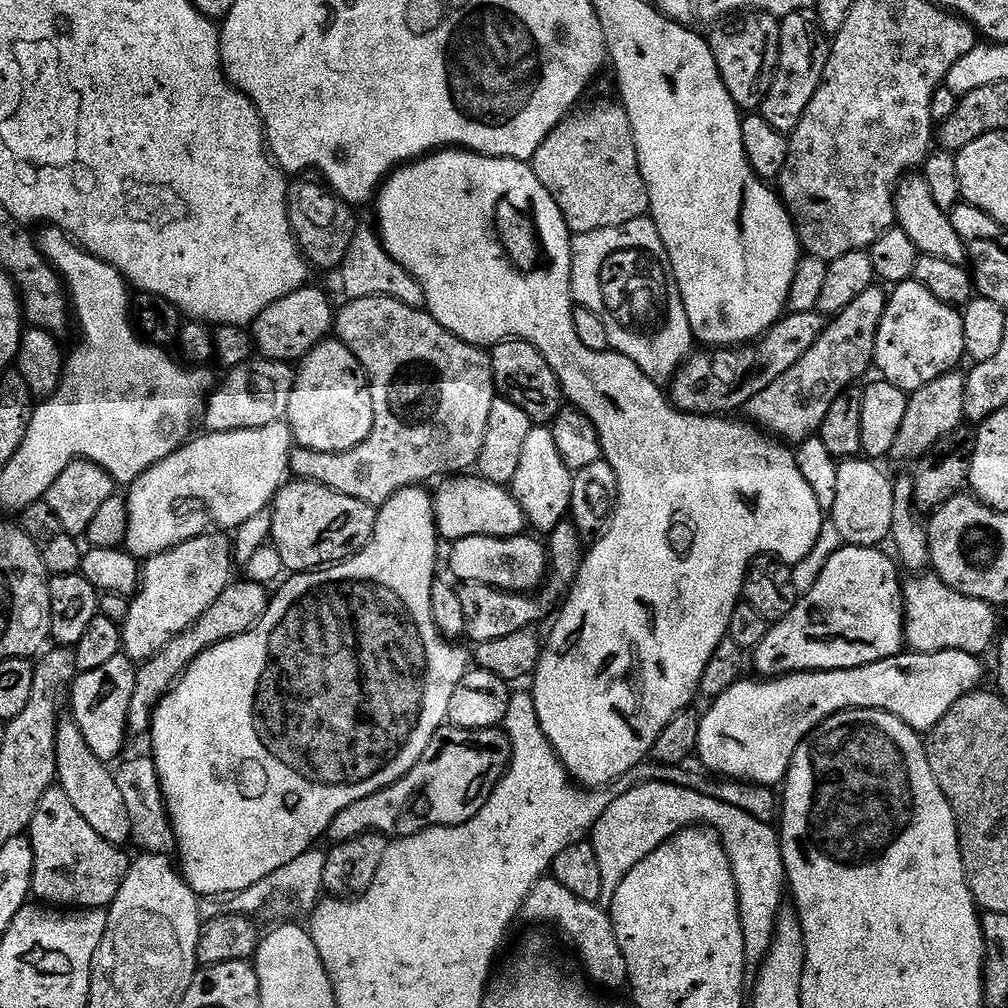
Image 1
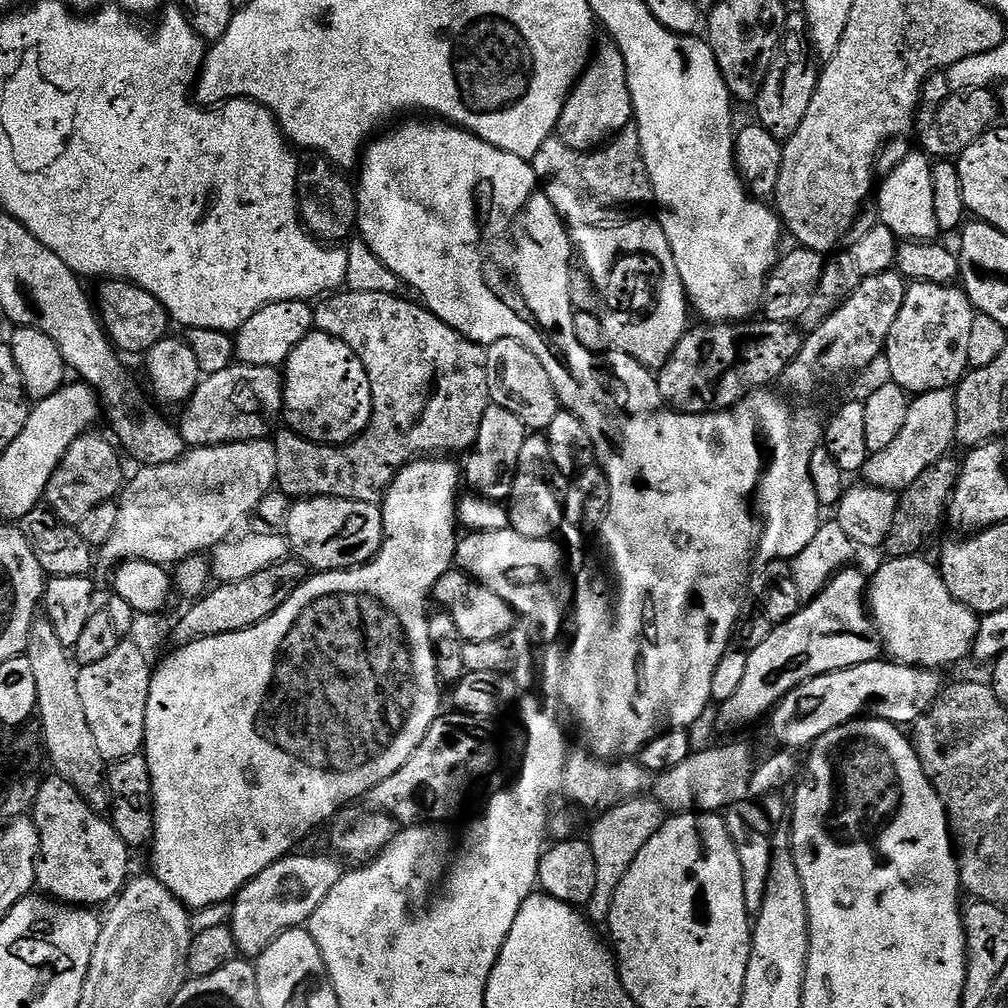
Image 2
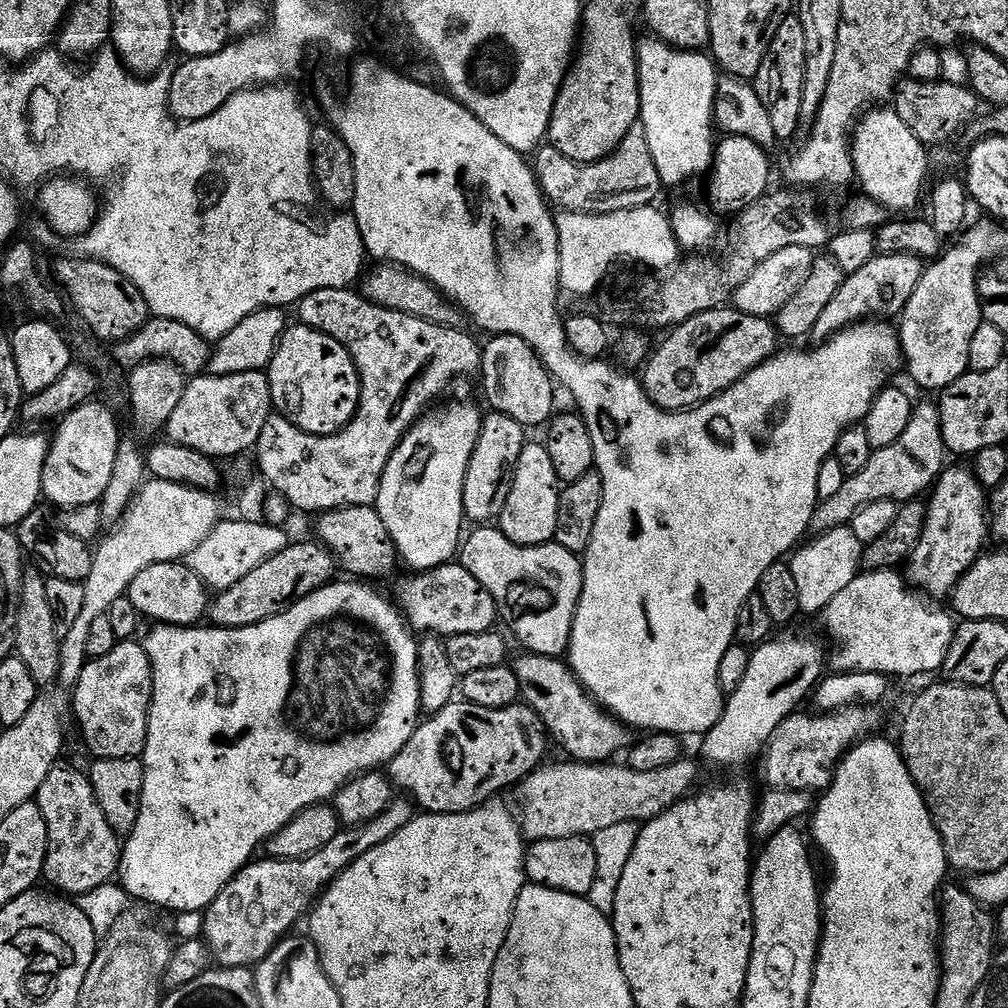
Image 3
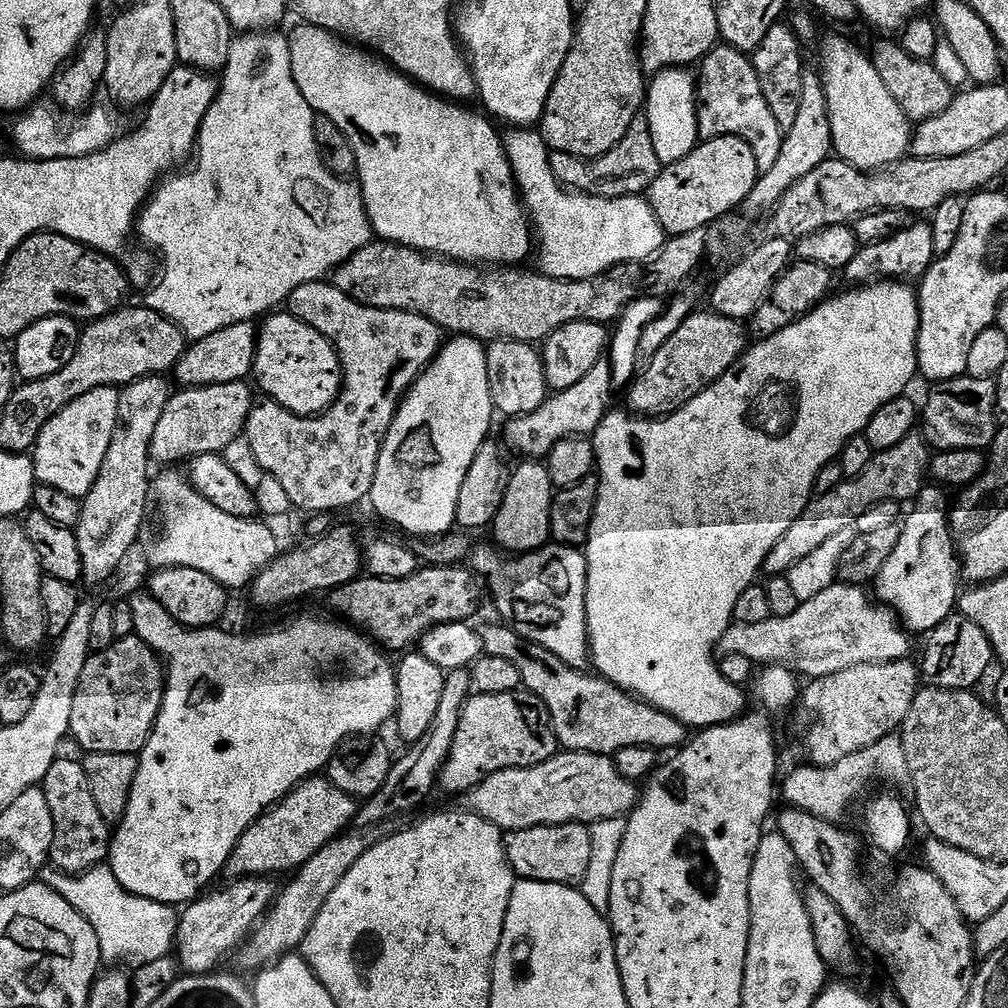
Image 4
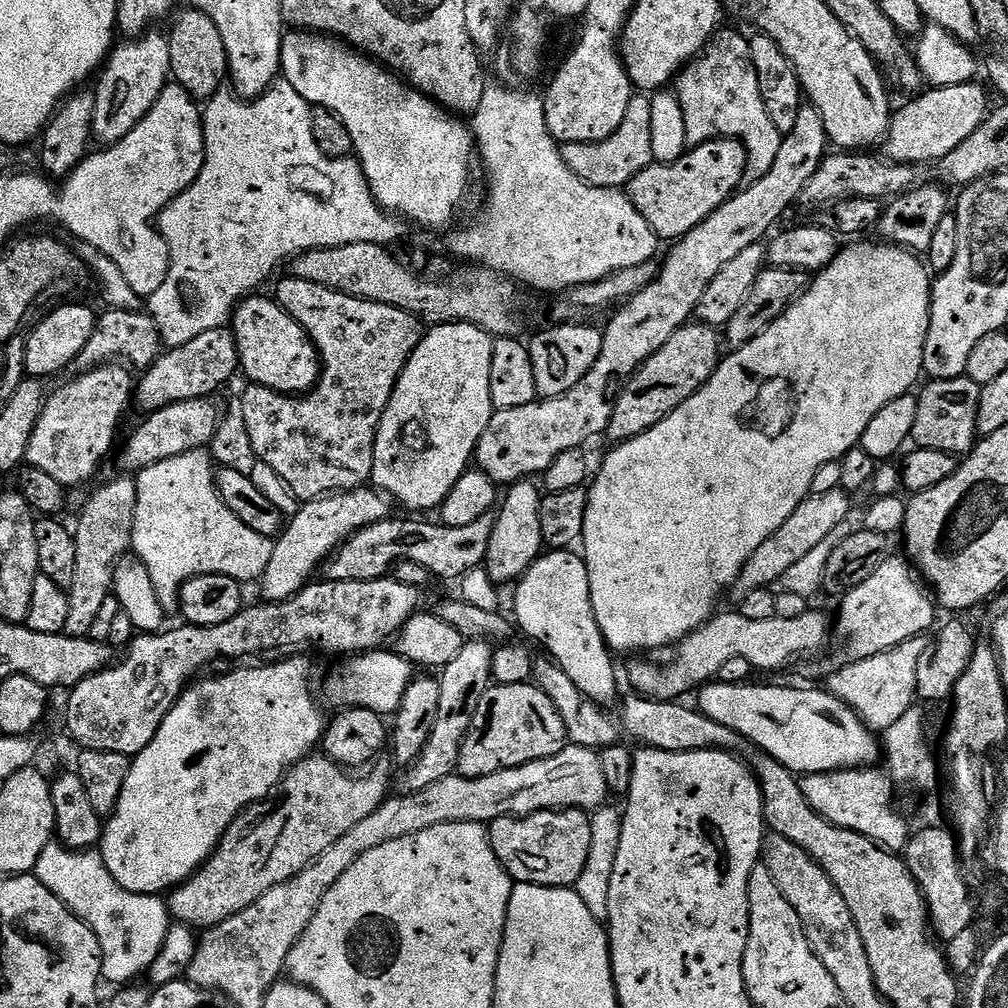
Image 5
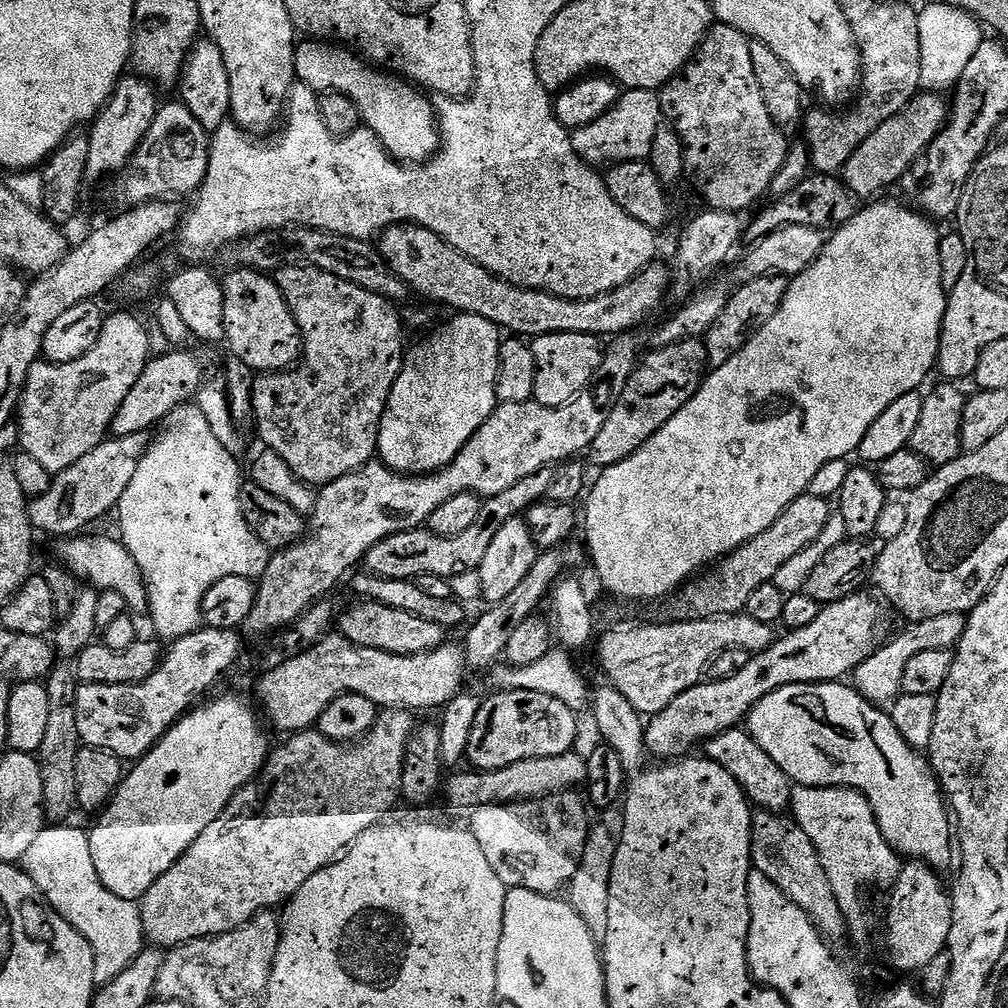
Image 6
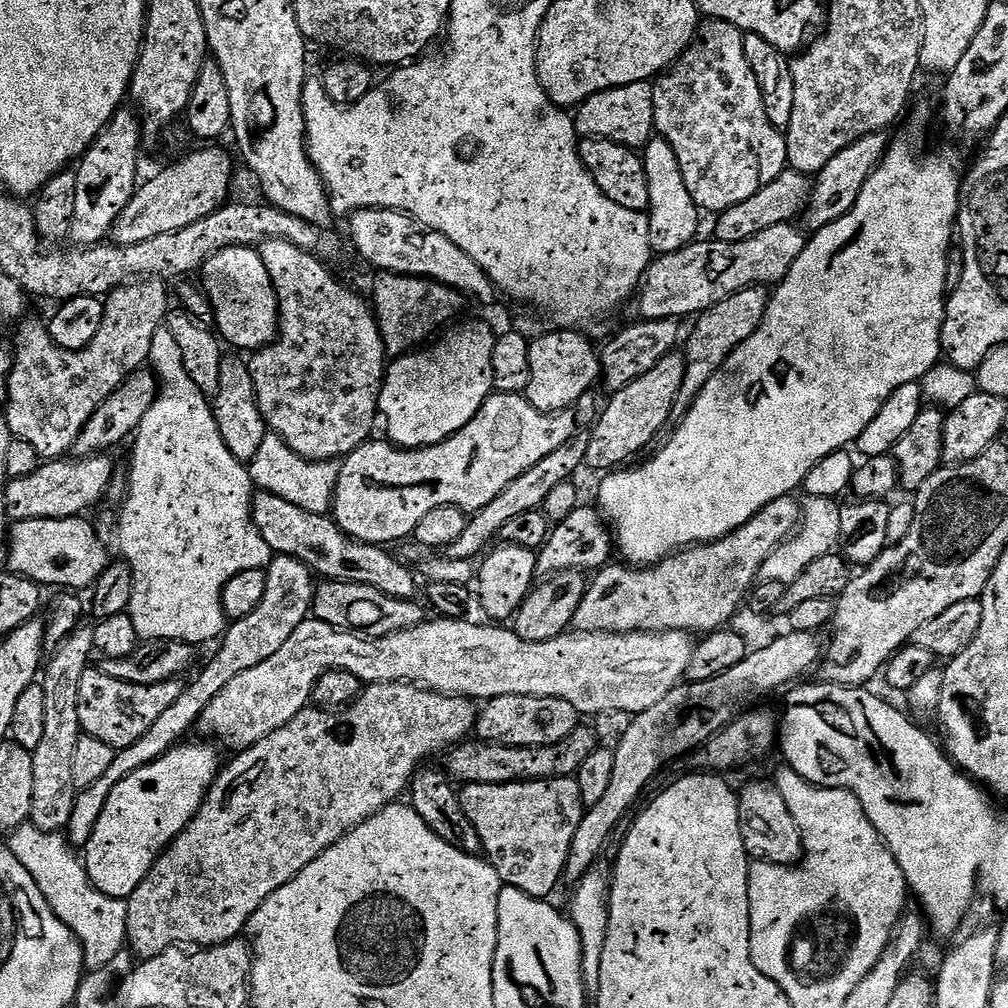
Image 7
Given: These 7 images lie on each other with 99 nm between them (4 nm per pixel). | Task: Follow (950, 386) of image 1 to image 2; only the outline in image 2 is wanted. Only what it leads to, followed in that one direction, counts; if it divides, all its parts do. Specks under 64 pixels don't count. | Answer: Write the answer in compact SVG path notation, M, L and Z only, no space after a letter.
M953 389L919 393L908 405L906 422L902 430L898 430L898 438L894 438L894 442L890 442L886 450L878 450L869 455L862 473L863 483L887 492L905 492L910 486L914 486L914 482L918 482L918 478L922 478L925 470L934 466L934 462L953 451L957 422L958 410Z

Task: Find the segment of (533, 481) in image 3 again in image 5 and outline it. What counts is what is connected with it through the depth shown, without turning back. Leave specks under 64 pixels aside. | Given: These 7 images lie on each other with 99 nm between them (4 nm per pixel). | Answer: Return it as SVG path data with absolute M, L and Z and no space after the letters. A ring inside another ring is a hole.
M517 482L503 493L502 503L496 512L494 534L490 534L490 550L486 550L483 567L497 586L511 585L519 581L524 571L542 554L545 547L540 521L540 501L542 492L532 482ZM540 491L540 492L539 492ZM504 504L504 505L503 505ZM512 580L512 581L511 581Z

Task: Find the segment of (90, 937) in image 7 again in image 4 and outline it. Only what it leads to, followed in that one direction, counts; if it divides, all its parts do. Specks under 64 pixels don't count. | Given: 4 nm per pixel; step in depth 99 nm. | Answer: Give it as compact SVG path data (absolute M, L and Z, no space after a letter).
M111 867L91 868L80 876L68 876L64 872L48 870L43 873L43 883L50 885L98 934L100 959L105 965L120 966L125 960L131 966L154 962L169 955L176 943L176 931L180 925L177 909L170 904L154 902L150 898L134 896L114 878Z

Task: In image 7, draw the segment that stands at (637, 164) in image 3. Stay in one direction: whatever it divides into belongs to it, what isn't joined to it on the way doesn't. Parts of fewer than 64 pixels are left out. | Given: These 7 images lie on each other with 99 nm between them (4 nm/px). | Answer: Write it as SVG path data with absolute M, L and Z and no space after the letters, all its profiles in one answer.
M643 80L602 90L575 109L574 119L577 137L585 140L609 140L633 150L643 149L656 132L652 84Z

